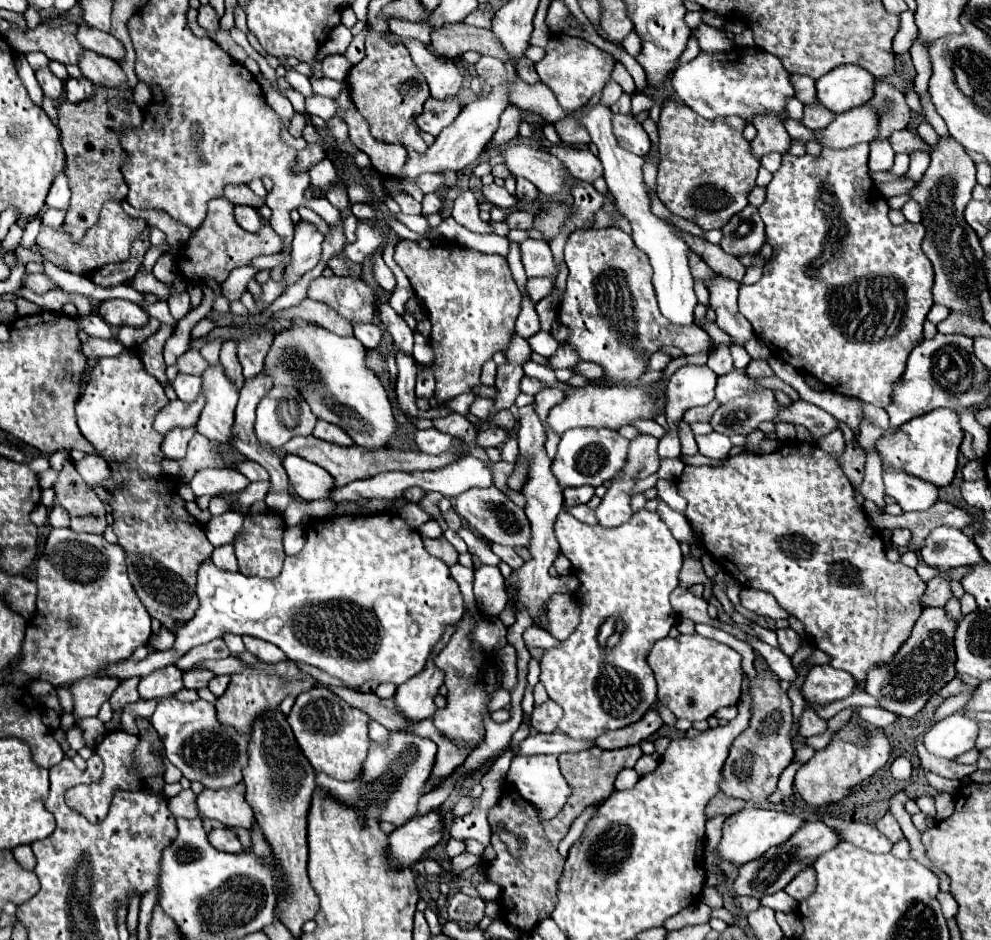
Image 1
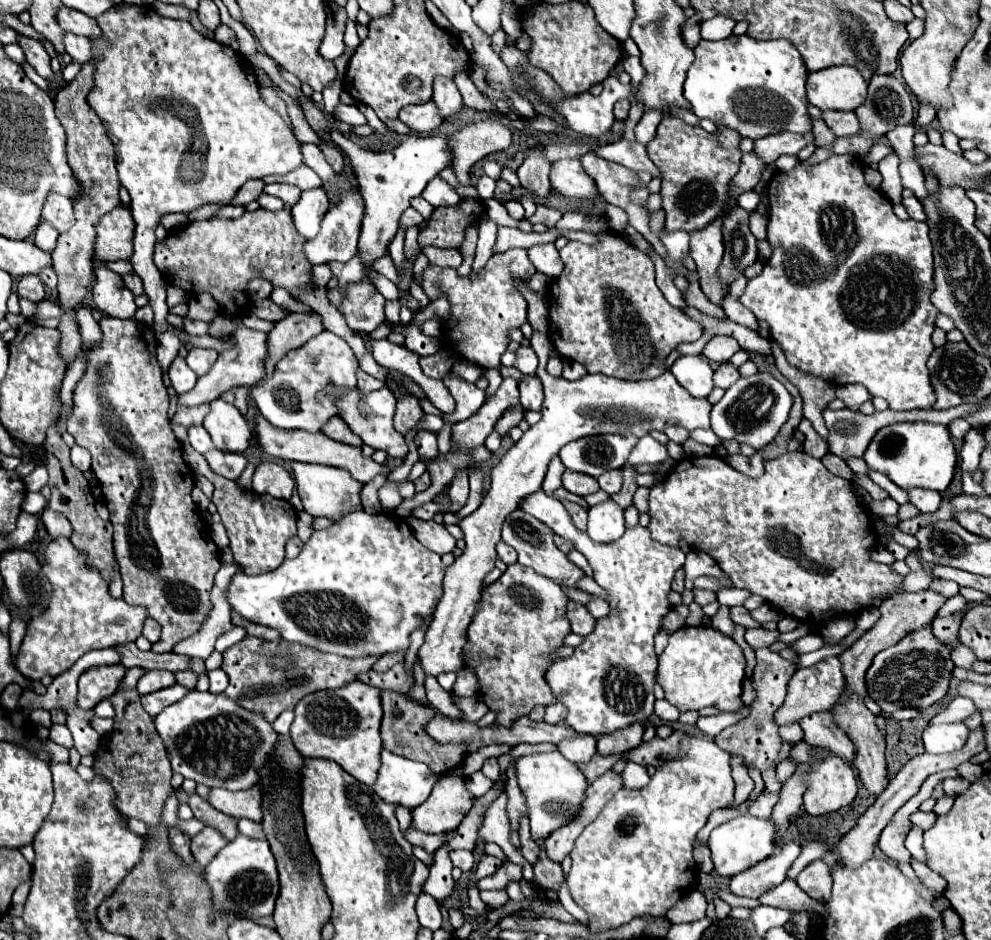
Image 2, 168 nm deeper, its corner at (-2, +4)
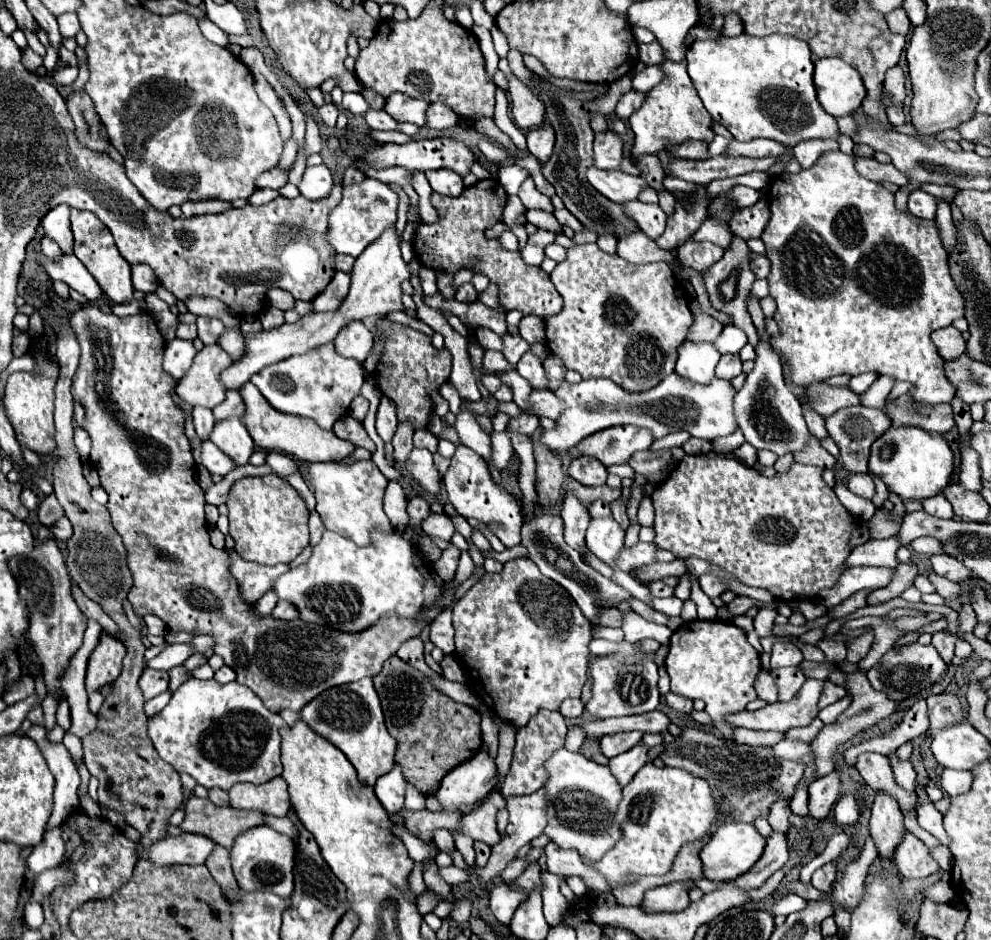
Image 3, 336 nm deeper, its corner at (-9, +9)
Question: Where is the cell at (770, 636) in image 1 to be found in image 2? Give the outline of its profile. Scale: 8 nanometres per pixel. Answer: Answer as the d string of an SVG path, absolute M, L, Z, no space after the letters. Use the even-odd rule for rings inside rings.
M808 634L808 636L804 636L804 638L800 638L800 640L796 640L796 642L792 644L792 648L794 648L798 654L812 652L812 650L818 650L818 648L822 648L822 646L824 646L822 634Z

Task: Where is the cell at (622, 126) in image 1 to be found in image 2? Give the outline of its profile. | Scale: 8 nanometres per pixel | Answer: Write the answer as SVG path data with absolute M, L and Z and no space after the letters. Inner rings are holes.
M618 140L614 144L595 147L594 153L606 160L612 160L616 164L622 164L634 172L648 172L650 176L660 176L660 170L654 166L646 154L646 148L638 142L628 144L626 140Z

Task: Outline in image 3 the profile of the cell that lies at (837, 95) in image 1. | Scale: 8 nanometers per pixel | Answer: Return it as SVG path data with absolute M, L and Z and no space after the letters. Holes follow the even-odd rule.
M819 59L813 81L821 107L833 117L851 115L867 95L859 71L841 59Z

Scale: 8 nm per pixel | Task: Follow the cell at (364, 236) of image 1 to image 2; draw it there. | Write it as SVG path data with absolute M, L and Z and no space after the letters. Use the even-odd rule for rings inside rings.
M356 256L350 262L346 262L346 264L332 262L330 268L332 268L334 276L338 278L338 284L340 284L342 292L348 288L346 284L356 284L356 282L360 282L364 278L364 266L362 266L360 258L356 258Z

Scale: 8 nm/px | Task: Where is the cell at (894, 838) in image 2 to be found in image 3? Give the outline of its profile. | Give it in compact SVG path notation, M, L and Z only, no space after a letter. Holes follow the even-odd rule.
M907 829L903 831L903 839L893 853L893 863L899 869L899 873L907 879L929 877L939 871L939 865L931 857L925 843Z

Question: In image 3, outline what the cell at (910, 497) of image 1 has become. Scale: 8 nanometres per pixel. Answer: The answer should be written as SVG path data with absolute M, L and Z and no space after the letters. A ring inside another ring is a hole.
M943 493L925 499L925 501L923 501L923 509L925 509L929 515L941 517L941 519L951 519L951 517L953 517L953 509L951 509L949 501L945 501L945 495L943 495Z

